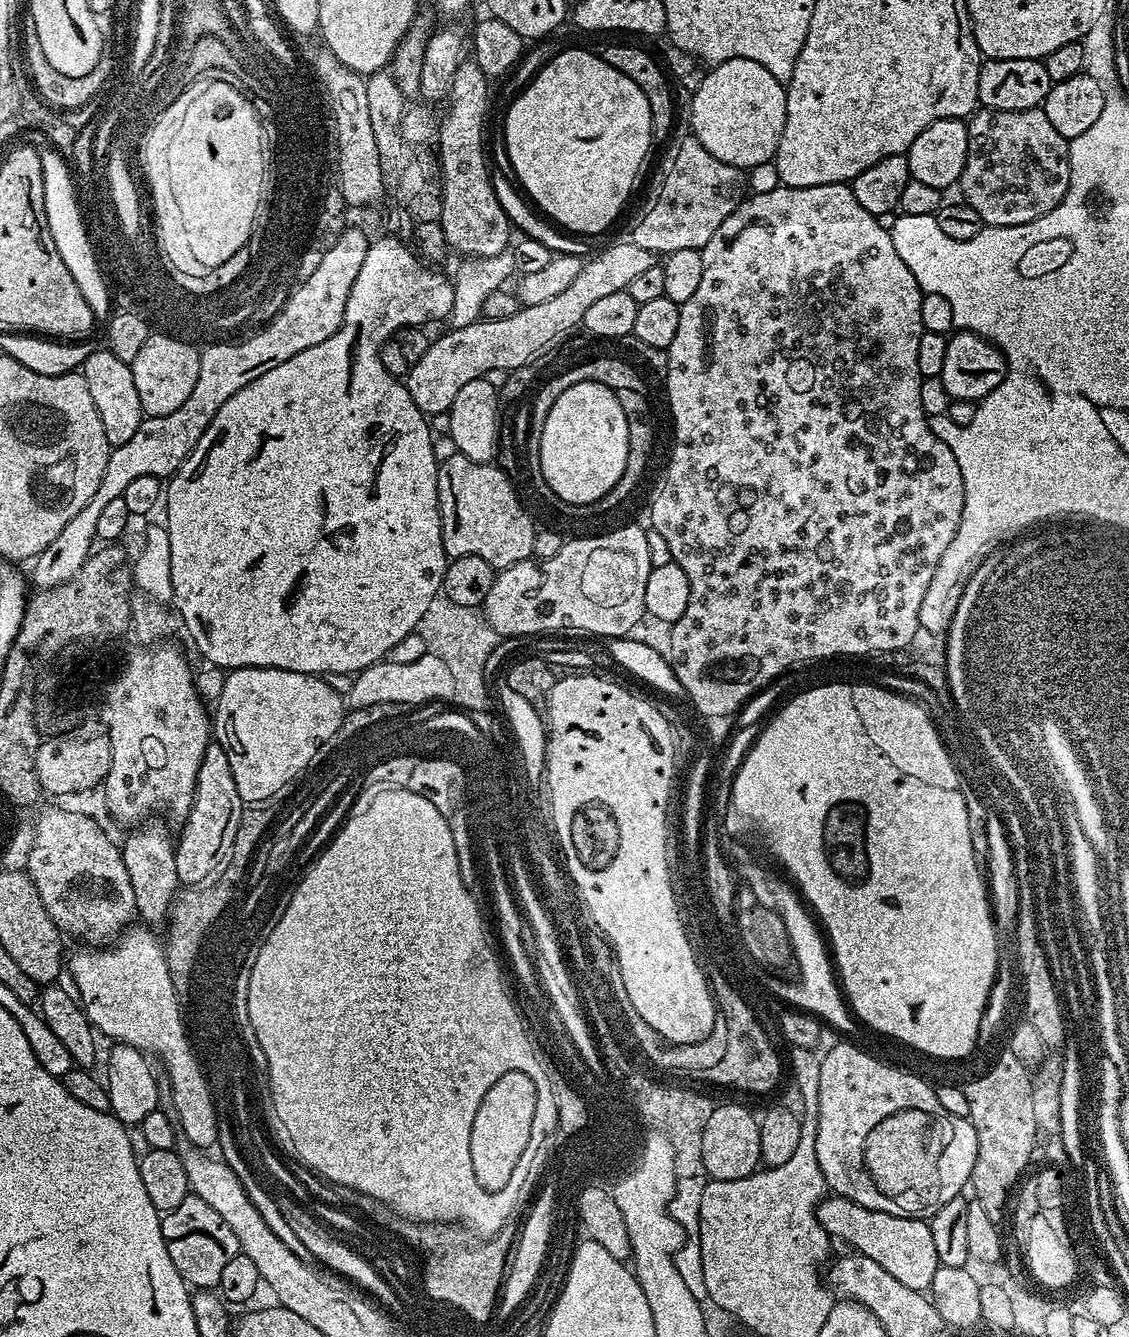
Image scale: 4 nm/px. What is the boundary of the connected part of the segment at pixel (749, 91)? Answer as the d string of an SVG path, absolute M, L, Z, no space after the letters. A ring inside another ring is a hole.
M734 58L709 67L702 78L702 86L698 86L695 92L691 93L690 100L692 100L691 135L695 136L698 142L702 142L702 146L706 146L706 150L710 150L710 154L714 154L714 158L735 168L747 170L759 164L769 163L775 157L776 147L782 138L782 126L786 122L786 88L785 85L778 82L778 78L774 78L774 74L770 74L770 70L766 70L766 66L762 66L758 62L750 62L746 58Z

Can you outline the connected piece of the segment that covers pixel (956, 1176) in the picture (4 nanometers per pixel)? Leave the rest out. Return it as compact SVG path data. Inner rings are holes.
M836 1044L828 1053L823 1053L820 1061L816 1149L818 1150L818 1166L824 1175L824 1183L835 1195L845 1196L850 1202L858 1206L866 1206L870 1210L878 1210L902 1218L928 1220L934 1214L938 1214L938 1210L942 1210L946 1202L961 1195L969 1187L974 1162L978 1158L978 1134L968 1117L950 1114L950 1110L942 1107L942 1102L938 1102L936 1097L936 1088L928 1085L922 1077L915 1076L912 1072L903 1072L900 1068L891 1068L890 1065L883 1064L882 1061L875 1060L872 1056L867 1056L862 1049L855 1048L852 1044Z

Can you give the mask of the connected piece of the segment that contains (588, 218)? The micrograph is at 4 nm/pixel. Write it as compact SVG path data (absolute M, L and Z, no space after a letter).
M565 47L557 56L548 61L548 72L544 72L544 76L540 76L540 80L532 84L532 89L523 90L519 95L520 97L509 106L508 113L504 116L504 148L508 151L508 160L512 163L517 178L520 179L521 186L519 187L526 193L527 199L549 221L555 222L561 229L572 234L606 231L619 218L620 211L623 210L624 203L627 202L628 195L631 194L632 187L636 184L636 175L639 174L640 167L643 166L644 159L648 156L648 147L653 147L654 144L650 102L646 102L646 94L642 94L642 90L638 90L638 85L630 82L630 78L626 78L622 70L614 70L614 66L610 66L610 62L603 60L595 51L587 52L584 48Z

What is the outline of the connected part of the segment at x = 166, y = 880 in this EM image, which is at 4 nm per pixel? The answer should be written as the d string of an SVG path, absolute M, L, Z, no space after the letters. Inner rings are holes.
M151 816L142 820L122 842L121 852L123 861L126 863L126 872L130 877L130 884L133 887L135 896L136 912L139 919L153 930L161 929L167 923L168 911L171 908L174 897L176 896L180 883L177 878L177 860L173 835L162 820L163 817Z

